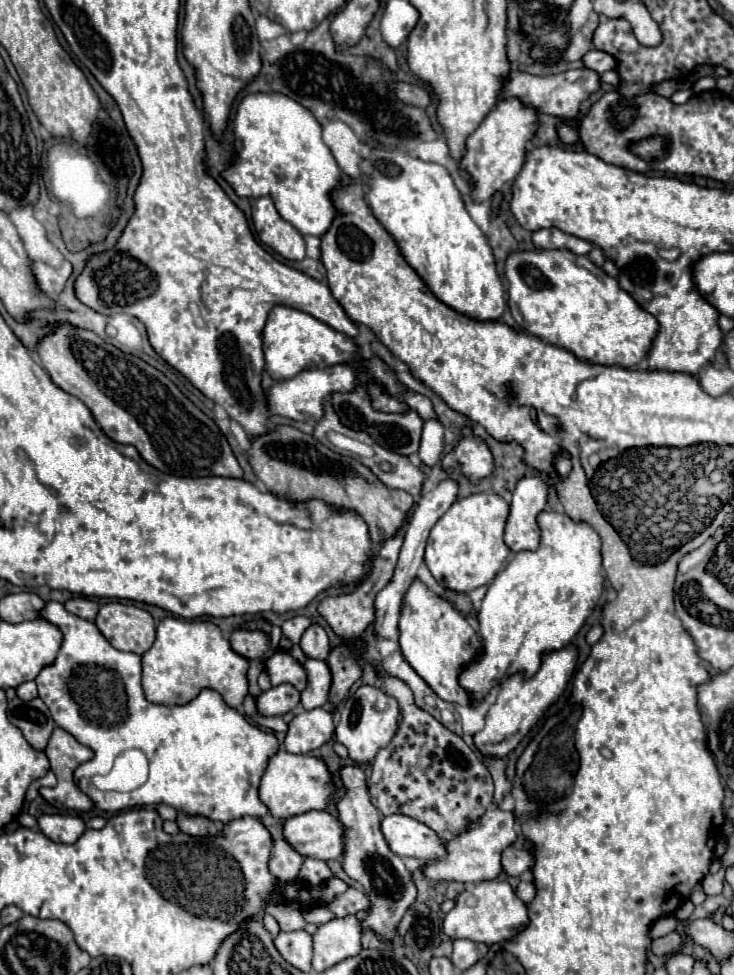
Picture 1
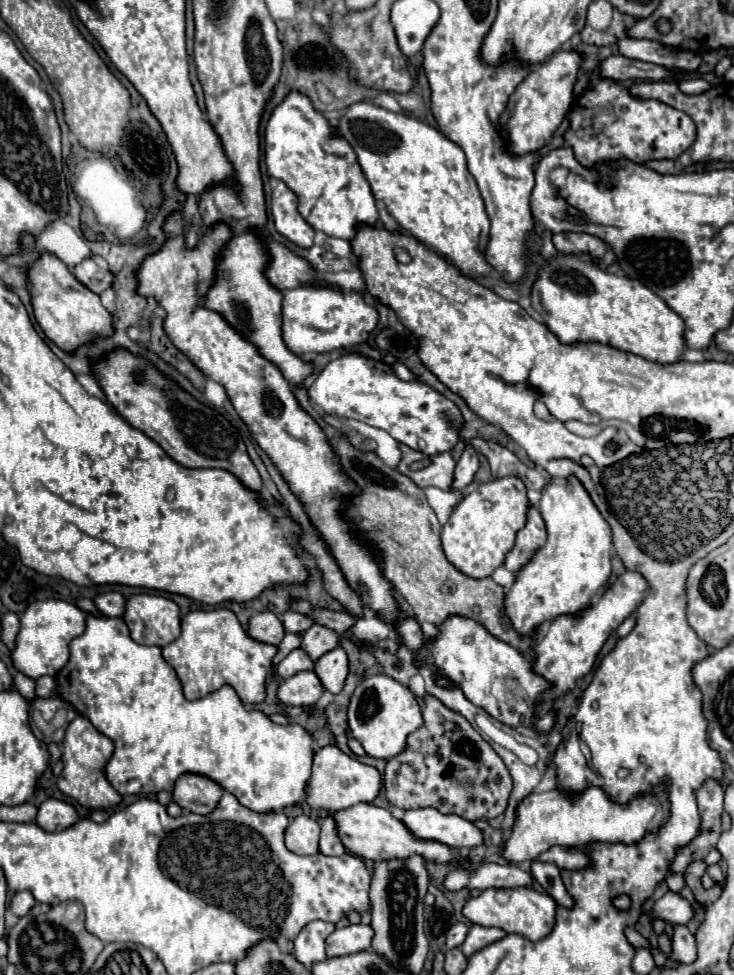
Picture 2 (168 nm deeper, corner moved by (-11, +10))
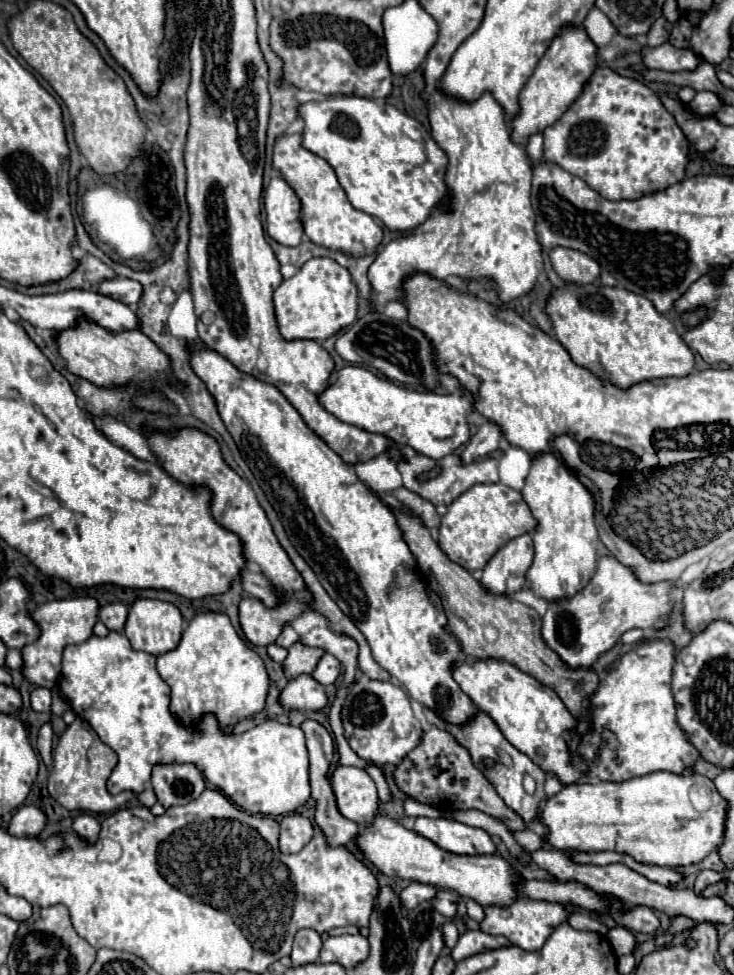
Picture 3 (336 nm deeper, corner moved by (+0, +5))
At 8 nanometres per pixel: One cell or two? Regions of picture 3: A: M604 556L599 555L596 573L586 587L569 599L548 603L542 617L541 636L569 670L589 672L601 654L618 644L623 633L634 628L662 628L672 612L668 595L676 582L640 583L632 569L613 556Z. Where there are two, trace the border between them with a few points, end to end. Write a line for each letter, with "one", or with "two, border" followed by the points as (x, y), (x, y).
A: one

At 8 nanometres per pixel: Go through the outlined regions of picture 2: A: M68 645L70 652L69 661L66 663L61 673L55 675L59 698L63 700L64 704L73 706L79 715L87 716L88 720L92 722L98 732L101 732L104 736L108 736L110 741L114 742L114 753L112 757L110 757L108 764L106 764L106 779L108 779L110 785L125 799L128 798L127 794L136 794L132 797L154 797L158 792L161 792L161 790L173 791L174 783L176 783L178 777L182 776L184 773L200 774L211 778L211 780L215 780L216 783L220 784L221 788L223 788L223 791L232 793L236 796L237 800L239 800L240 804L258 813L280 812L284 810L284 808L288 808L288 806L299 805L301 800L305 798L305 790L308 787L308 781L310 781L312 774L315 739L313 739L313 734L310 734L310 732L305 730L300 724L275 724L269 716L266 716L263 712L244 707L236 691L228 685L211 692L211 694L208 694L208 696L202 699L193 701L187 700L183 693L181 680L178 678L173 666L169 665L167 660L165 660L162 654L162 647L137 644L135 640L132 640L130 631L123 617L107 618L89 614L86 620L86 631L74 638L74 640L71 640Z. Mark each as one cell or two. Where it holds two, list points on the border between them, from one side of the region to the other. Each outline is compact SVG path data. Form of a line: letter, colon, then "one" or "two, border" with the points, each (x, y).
A: one

